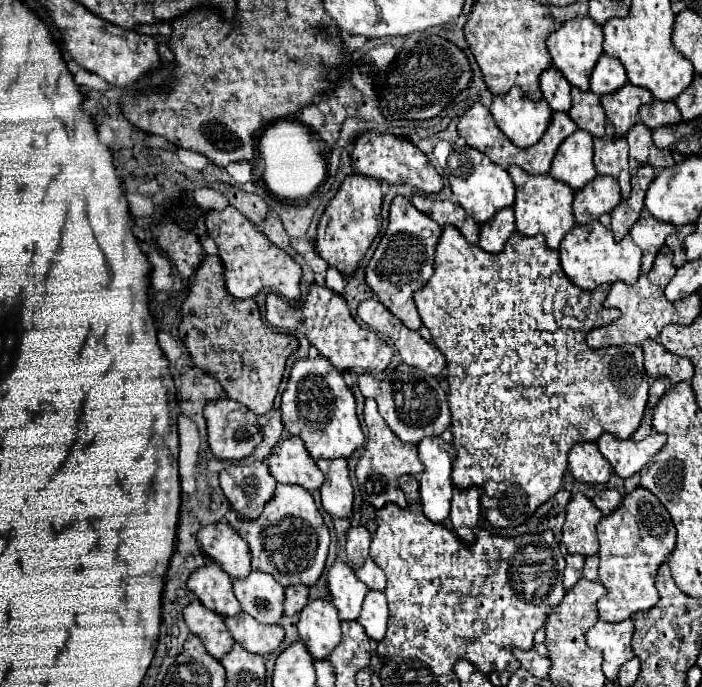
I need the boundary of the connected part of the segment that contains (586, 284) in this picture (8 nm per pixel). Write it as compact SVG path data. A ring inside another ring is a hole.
M590 221L588 225L574 225L562 239L558 253L566 277L580 289L592 291L602 283L614 281L624 281L632 285L640 275L640 247L632 241L630 235L626 235L622 241L616 241L612 237L612 231L600 221Z

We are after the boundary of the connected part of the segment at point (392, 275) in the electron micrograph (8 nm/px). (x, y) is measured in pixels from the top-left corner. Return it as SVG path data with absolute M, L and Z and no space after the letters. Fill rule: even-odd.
M396 195L390 205L390 217L388 217L388 229L382 235L372 259L366 265L366 283L376 293L380 303L394 313L408 329L418 331L422 327L422 319L416 311L416 305L412 301L412 293L422 289L424 283L434 273L434 245L440 237L440 225L436 221L424 217L408 197Z

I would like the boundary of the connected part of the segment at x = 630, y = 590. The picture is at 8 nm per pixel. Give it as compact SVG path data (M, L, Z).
M636 487L632 493L626 493L622 503L610 513L604 515L598 523L600 539L600 583L608 593L598 599L598 615L602 621L624 621L630 619L636 611L646 611L656 605L658 591L654 587L656 571L660 563L666 561L676 543L676 529L666 507L658 501L654 493L644 487Z

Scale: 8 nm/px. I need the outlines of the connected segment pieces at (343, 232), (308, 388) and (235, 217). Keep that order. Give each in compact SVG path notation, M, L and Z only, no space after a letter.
M350 173L342 181L342 185L336 191L336 195L332 197L332 201L326 205L324 215L320 219L320 229L316 235L318 255L328 265L338 267L340 273L352 275L382 227L380 211L382 211L380 181L370 179L370 177L360 177L360 173Z
M324 355L302 357L294 361L288 387L282 393L280 411L282 423L288 429L288 433L300 437L314 459L346 459L356 447L364 443L360 421L356 417L354 395L346 387L340 371L336 371Z
M230 205L222 211L210 209L206 217L206 229L218 247L218 255L224 265L224 281L230 295L248 299L266 289L290 301L296 301L300 297L300 265L284 249L276 247L264 233L260 233L238 209Z

